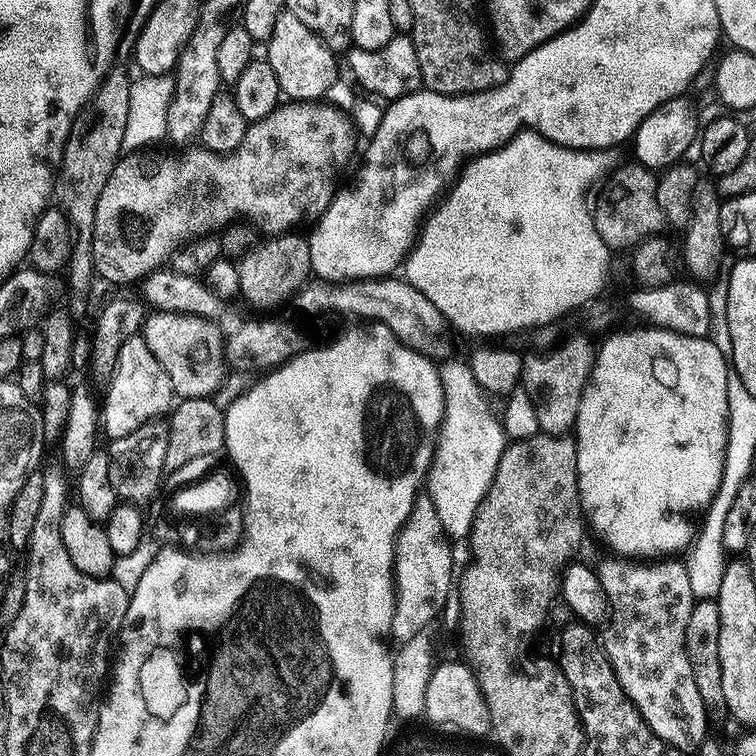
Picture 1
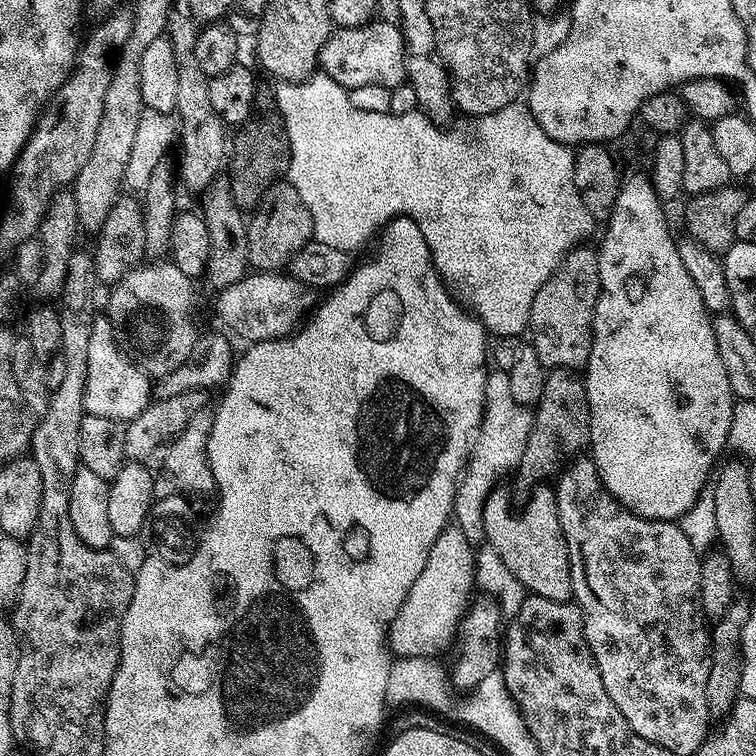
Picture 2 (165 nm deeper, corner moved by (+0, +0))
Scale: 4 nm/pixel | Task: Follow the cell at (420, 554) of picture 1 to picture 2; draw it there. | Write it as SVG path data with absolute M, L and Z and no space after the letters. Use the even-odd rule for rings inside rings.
M450 524L444 528L436 540L435 549L430 552L427 566L415 579L395 622L389 628L388 647L393 655L437 657L451 641L455 641L470 602L470 592L475 587L475 553L474 545L459 527Z

